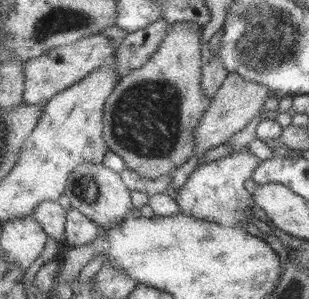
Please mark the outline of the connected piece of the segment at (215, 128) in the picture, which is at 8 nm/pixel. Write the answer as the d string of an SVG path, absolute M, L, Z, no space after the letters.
M229 73L196 126L193 155L199 155L202 158L209 149L226 144L232 135L242 131L263 111L263 103L271 96L274 97L276 94L269 87L248 81L237 73Z

